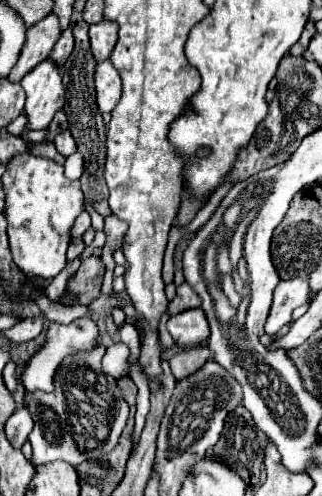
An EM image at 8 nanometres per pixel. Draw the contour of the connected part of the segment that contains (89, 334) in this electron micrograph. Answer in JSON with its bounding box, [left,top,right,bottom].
[23,317,99,391]

